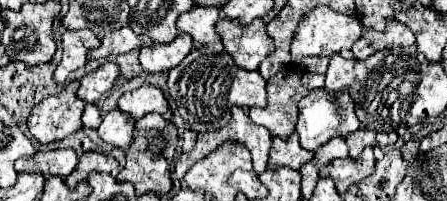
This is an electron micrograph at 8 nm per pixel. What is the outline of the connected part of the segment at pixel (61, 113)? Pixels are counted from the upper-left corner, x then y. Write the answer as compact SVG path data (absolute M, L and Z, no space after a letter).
M75 80L59 96L49 96L41 104L33 106L27 126L37 142L49 144L81 128L81 112L85 104L77 98L77 90L79 82Z

